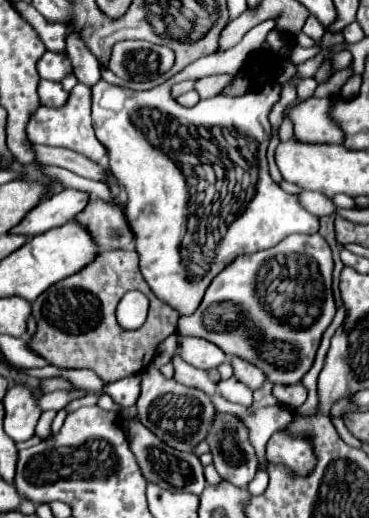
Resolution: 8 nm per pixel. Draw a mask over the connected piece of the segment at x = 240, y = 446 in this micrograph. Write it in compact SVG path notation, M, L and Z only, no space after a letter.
M217 412L215 418L213 418L213 426L211 426L205 442L209 444L209 452L213 456L215 470L227 482L231 482L231 484L235 484L239 488L245 488L253 480L259 462L257 462L257 456L255 456L255 448L253 448L253 444L249 440L249 428L245 426L245 422L239 416Z

